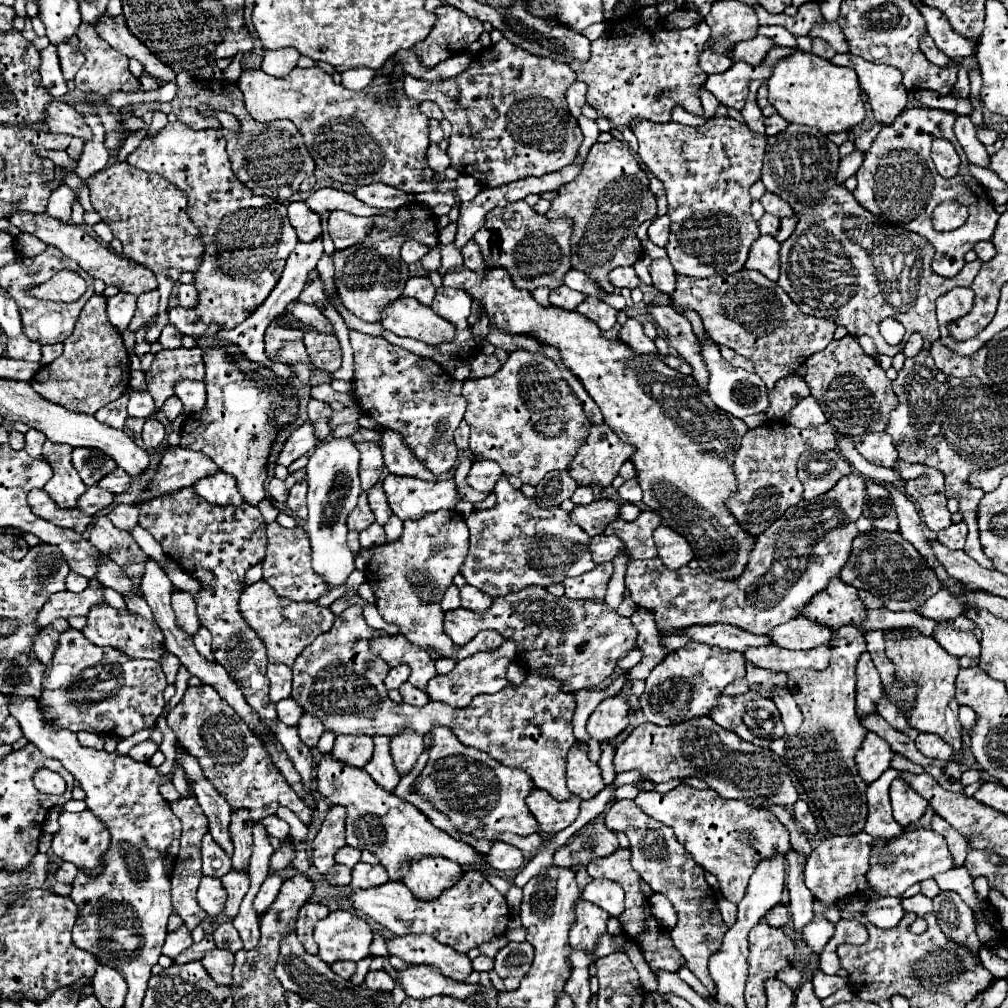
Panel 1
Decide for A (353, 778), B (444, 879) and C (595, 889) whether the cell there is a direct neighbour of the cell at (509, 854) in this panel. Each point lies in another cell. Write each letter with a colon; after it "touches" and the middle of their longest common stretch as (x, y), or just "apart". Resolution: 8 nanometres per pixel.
A: touches (488, 861)
B: apart
C: apart

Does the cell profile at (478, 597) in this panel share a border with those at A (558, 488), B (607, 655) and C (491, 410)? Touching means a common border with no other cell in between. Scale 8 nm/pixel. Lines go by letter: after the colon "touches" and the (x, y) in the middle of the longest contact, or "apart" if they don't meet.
A: apart
B: touches (475, 611)
C: apart

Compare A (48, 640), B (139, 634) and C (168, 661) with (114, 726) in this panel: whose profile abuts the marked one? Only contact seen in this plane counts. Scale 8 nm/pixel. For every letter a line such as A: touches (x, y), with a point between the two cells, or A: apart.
A: touches (57, 646)
B: touches (116, 649)
C: touches (163, 672)

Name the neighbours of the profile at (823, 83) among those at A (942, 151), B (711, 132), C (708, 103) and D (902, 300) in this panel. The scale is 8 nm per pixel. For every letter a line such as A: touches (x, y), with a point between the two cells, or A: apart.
A: apart
B: apart
C: apart
D: touches (811, 126)

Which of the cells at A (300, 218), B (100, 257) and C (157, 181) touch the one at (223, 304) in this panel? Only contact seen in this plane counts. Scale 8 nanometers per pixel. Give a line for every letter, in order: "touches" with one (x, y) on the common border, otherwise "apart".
A: touches (290, 222)
B: apart
C: touches (176, 187)

